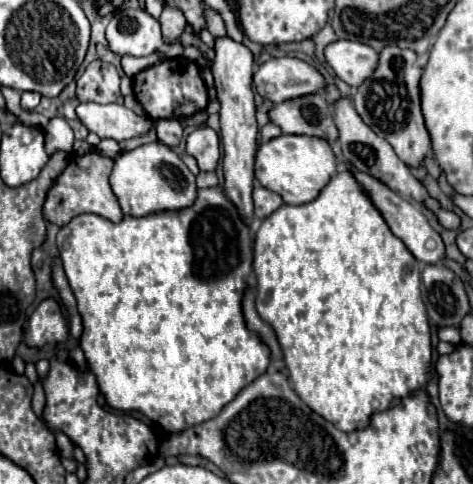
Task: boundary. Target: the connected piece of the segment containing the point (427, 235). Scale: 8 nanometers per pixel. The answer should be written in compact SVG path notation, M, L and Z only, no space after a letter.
M355 171L355 177L357 177L357 181L361 181L363 189L369 193L369 197L373 199L373 203L377 205L377 209L385 217L385 221L391 227L391 231L407 245L407 249L413 253L413 257L417 261L423 261L427 265L435 265L435 263L441 263L445 259L445 245L441 241L441 235L429 225L427 217L421 213L421 209L417 205L409 203L401 195L393 193L389 187L381 185L381 181L377 181L377 179L361 173L361 171Z

